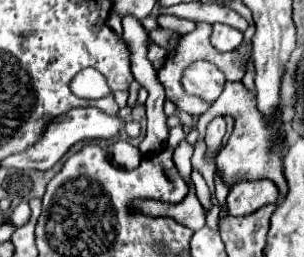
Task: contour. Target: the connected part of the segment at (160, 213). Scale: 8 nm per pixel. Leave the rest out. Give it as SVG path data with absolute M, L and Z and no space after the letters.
M193 187L189 189L185 201L179 205L163 205L161 201L135 201L135 209L151 213L151 217L173 217L191 231L199 231L201 227L205 227L205 209L199 203Z

